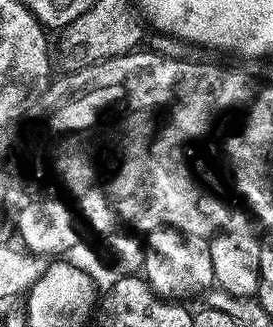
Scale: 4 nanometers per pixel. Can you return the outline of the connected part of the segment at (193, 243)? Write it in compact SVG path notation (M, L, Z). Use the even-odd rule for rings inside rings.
M155 229L145 241L143 276L154 293L162 299L185 299L213 285L211 247L206 238L184 233L181 229Z

